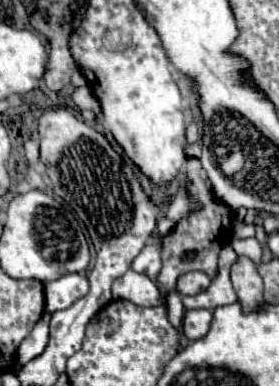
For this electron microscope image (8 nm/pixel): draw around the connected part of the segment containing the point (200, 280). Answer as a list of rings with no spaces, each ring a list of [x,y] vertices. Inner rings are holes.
[[[190,271],[190,273],[184,273],[178,277],[176,281],[176,291],[182,293],[182,295],[196,295],[200,293],[202,289],[206,289],[210,285],[210,279],[200,273],[200,271]]]

